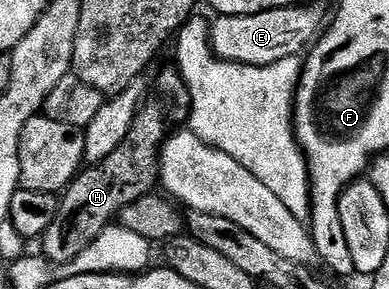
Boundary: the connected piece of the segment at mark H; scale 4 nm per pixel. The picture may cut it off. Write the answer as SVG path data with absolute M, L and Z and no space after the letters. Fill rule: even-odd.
M180 68L163 69L153 86L151 84L151 98L146 99L138 110L126 140L106 160L82 171L65 189L57 205L55 222L51 222L43 237L44 259L60 266L79 258L79 254L83 254L83 250L87 250L87 246L120 217L124 208L150 195L161 179L161 149L165 147L165 141L188 125L192 112L193 99Z

